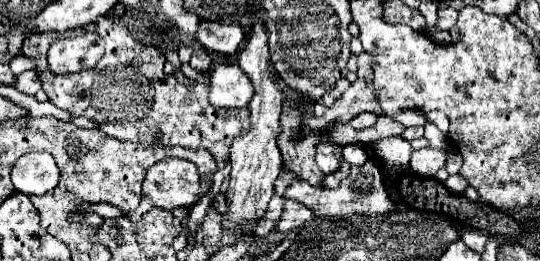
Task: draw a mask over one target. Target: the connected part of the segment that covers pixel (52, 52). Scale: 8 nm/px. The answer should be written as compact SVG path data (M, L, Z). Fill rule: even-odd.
M84 31L74 37L54 39L48 49L48 69L52 75L70 75L92 69L104 51L104 39L98 33Z

